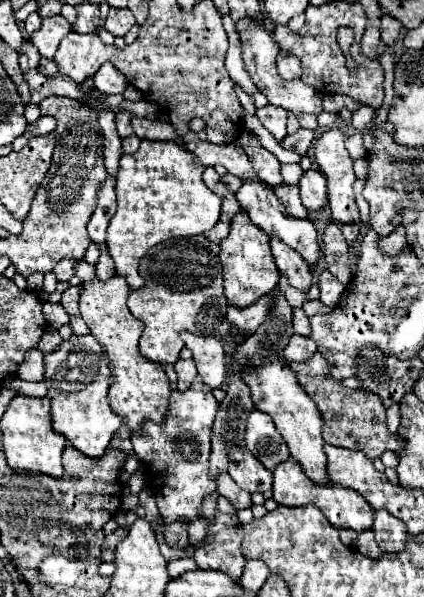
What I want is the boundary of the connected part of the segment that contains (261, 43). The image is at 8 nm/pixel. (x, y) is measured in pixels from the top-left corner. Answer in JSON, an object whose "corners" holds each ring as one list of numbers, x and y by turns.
{"corners":[[242,17,238,23,236,23,236,29,238,29,238,35,240,35,240,41,242,41,242,57,244,57,244,67,248,71,248,75,252,77,252,81,256,83,256,87,268,97,268,101,272,105,278,105,278,107,284,107,286,111,298,115,298,113,320,113,322,111,322,95,312,89,310,85,304,85,302,81,282,81,278,77,278,71,276,71,276,57,278,57,278,43,270,37,270,33,258,25,256,19,252,17]]}

